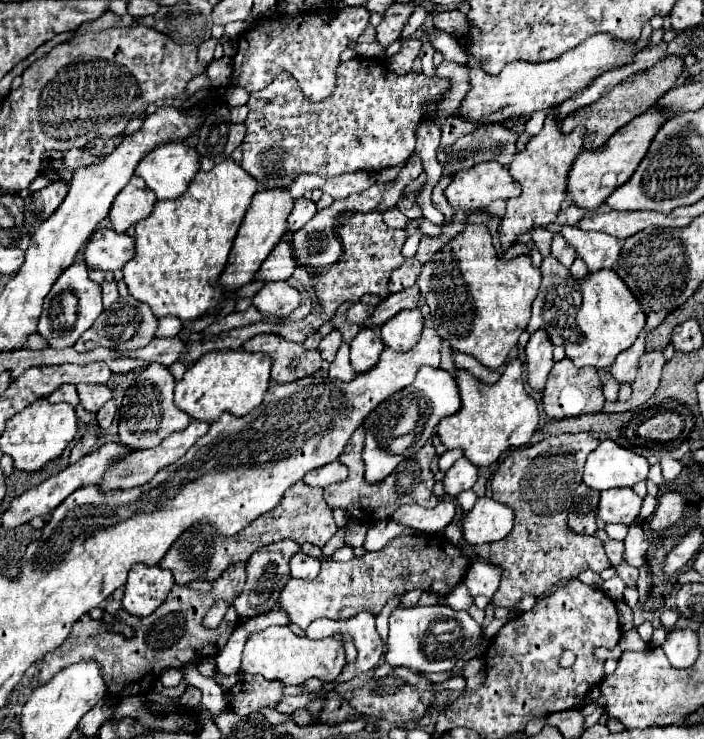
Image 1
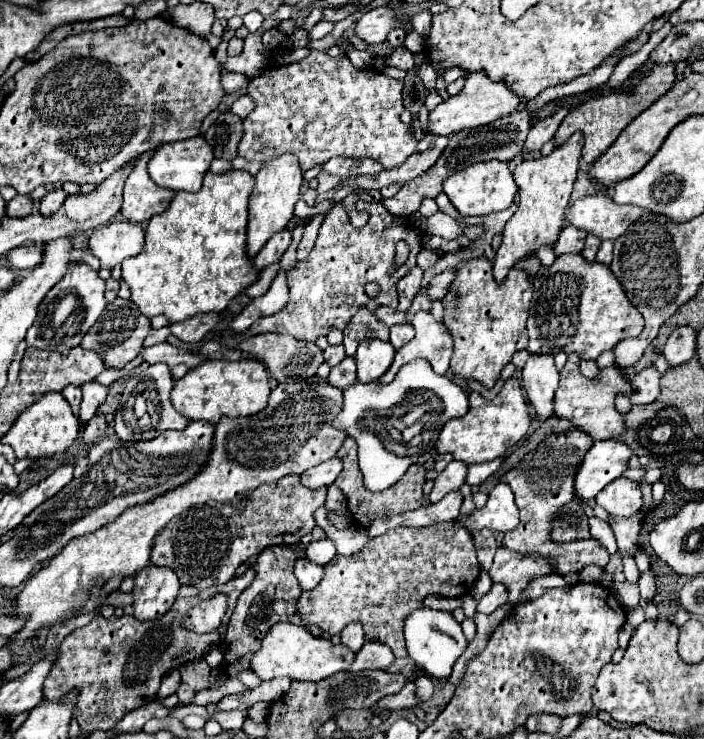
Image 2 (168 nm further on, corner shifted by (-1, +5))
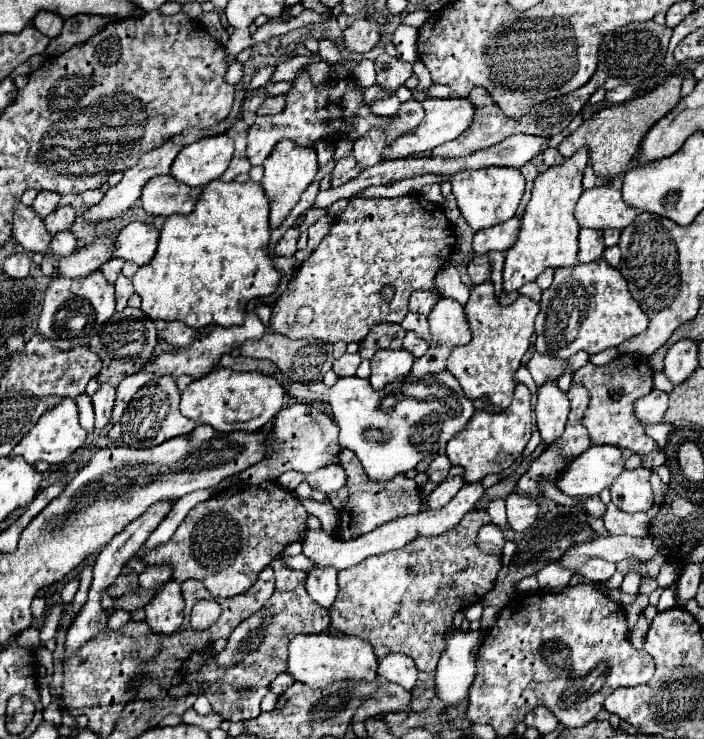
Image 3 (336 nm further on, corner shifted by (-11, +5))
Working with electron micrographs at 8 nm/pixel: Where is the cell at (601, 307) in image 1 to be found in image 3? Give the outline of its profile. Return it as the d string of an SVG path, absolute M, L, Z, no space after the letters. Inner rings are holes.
M604 259L594 263L578 263L572 269L556 269L552 285L544 291L540 301L540 313L536 317L536 351L540 355L548 355L554 359L568 359L578 351L586 351L590 355L600 353L604 349L618 347L628 337L642 333L648 327L648 317L640 309L640 305L632 299L628 291L628 283L620 275L620 271L608 265Z

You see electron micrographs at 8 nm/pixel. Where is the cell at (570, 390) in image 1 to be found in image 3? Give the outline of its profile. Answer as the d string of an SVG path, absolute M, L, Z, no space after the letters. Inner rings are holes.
M620 355L618 359L614 359L604 367L588 363L574 373L574 381L578 385L584 385L590 393L590 405L584 411L582 423L588 429L594 445L618 445L638 455L650 453L654 449L656 441L650 439L644 433L644 427L632 417L634 403L652 391L652 369L644 357Z

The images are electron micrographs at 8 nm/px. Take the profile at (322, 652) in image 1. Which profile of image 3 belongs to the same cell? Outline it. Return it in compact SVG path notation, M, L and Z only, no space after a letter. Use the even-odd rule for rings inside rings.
M320 633L320 635L300 635L288 643L288 661L284 673L292 675L296 681L306 683L312 689L320 689L346 677L374 681L376 667L378 657L374 655L374 649L372 645L368 645L368 641L358 637L336 637Z

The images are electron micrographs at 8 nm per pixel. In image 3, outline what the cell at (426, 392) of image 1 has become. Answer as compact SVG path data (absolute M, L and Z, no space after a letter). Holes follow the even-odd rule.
M448 371L428 377L408 375L384 385L380 391L372 389L370 381L360 377L340 377L332 387L326 387L324 383L292 383L286 379L282 387L288 395L296 395L304 401L330 403L332 415L340 427L340 445L358 455L366 475L376 483L408 473L416 469L422 459L436 455L454 433L466 427L474 413L472 401L458 391L458 381ZM410 387L422 387L422 391L412 395Z

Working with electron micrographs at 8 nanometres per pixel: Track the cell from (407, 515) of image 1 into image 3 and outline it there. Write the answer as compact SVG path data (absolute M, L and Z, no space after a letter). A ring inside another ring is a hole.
M466 483L458 493L456 497L442 509L422 509L420 513L416 515L408 515L408 517L398 517L398 521L388 521L388 525L380 525L376 527L372 533L366 533L366 535L360 535L352 541L340 541L340 539L332 539L330 535L326 535L324 531L308 531L306 539L304 539L304 555L314 559L316 561L316 567L334 567L334 569L348 569L352 565L358 565L362 563L366 557L370 555L378 555L378 553L384 553L384 551L392 551L392 549L402 549L408 541L420 537L420 535L442 535L444 531L456 527L460 523L460 519L474 509L476 501L482 497L484 489L480 483Z

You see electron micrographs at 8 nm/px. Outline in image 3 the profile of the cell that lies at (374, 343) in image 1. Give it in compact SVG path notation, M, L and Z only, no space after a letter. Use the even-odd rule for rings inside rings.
M382 349L378 351L372 359L372 375L370 375L370 383L374 389L382 389L386 383L400 379L404 375L410 373L412 369L412 353L408 353L406 349Z

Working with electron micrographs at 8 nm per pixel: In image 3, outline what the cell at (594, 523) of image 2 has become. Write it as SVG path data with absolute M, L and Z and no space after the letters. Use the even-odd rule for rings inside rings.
M588 497L588 499L584 499L582 505L584 505L584 509L586 509L586 513L590 517L596 517L596 519L602 519L604 517L606 505L600 501L600 497Z

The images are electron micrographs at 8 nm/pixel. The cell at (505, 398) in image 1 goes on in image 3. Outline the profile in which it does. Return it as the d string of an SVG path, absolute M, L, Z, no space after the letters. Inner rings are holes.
M518 383L510 407L500 413L478 409L470 419L470 423L466 425L466 429L462 429L456 437L448 441L446 455L452 461L452 465L462 465L466 469L464 479L468 483L478 483L482 477L490 473L500 473L508 469L524 451L530 435L532 435L532 393L524 383Z

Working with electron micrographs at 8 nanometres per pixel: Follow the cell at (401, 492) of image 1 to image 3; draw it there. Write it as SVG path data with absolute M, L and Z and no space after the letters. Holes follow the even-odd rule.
M342 449L340 451L340 465L344 467L348 481L346 487L350 489L350 497L346 507L340 513L340 531L338 531L338 539L354 539L358 535L364 535L368 531L372 531L374 527L392 521L396 517L404 517L404 515L412 515L418 513L422 509L422 497L420 497L420 487L416 485L414 479L406 477L406 475L398 475L392 481L378 485L374 481L370 481L370 477L364 473L364 467L360 465L356 453L352 453L350 449Z

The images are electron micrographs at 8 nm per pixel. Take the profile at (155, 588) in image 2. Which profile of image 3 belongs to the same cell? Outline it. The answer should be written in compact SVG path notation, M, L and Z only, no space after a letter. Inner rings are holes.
M166 581L162 583L152 601L144 607L146 623L156 633L174 633L182 625L182 611L184 611L184 597L180 591L180 583Z

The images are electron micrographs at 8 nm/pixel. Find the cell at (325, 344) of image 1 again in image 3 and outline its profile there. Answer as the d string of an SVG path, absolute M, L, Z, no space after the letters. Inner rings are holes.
M344 353L340 359L336 359L334 361L334 371L336 371L336 375L338 377L350 377L350 375L354 375L356 373L356 369L358 369L358 365L360 365L360 361L362 361L362 357L356 353L356 355L350 355L350 353Z

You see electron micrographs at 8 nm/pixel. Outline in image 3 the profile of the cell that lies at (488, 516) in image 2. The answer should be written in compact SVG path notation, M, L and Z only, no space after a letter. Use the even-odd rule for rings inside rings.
M510 493L506 497L506 515L512 531L524 531L538 517L538 501L524 495L520 497L518 493Z

